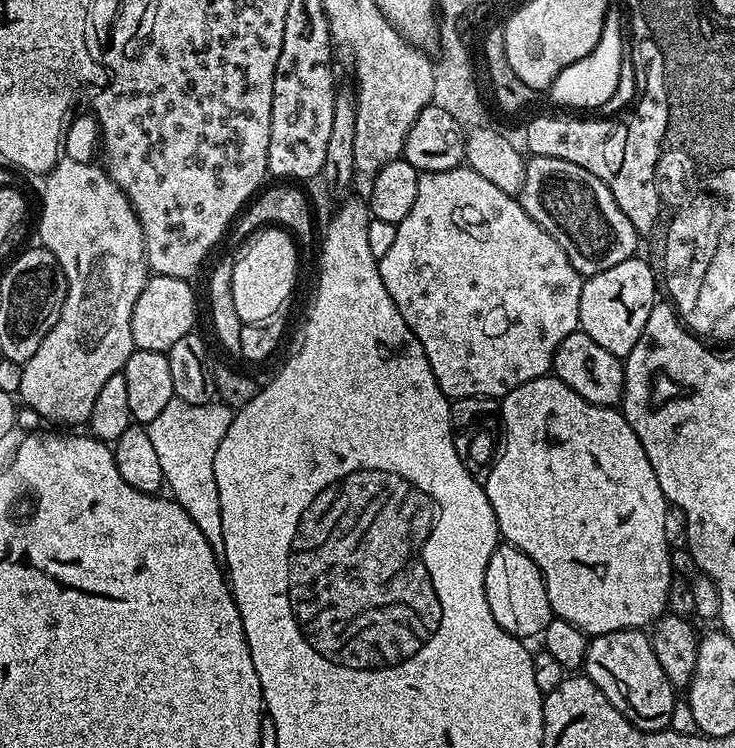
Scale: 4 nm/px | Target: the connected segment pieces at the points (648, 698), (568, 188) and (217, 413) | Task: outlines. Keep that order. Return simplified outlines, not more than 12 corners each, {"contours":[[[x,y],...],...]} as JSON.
{"contours":[[[647,631],[591,637],[582,672],[641,732],[678,696]],[[529,155],[518,199],[581,277],[637,255],[606,182]],[[173,398],[146,426],[171,499],[223,557],[214,453],[233,409]]]}

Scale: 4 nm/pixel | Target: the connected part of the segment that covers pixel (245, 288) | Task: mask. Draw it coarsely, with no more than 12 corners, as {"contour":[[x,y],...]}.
{"contour":[[269,226],[234,256],[243,325],[275,317],[296,284],[298,245]]}

